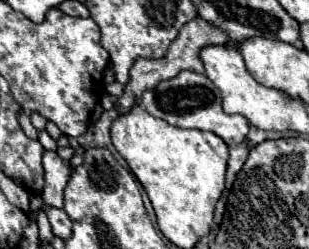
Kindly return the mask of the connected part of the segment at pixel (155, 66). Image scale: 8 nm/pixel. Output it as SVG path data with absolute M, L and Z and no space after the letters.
M195 18L191 22L187 22L183 26L183 30L179 32L179 38L175 38L175 42L169 46L167 50L167 56L161 58L161 60L147 60L147 58L139 58L133 68L131 68L131 80L125 84L125 92L123 96L117 100L117 108L119 112L127 112L131 106L139 104L141 102L141 94L145 90L151 90L155 88L159 82L163 80L169 80L169 78L175 78L181 70L191 70L191 72L199 72L203 74L205 68L203 68L203 62L199 58L201 50L205 46L217 46L217 44L225 44L227 42L227 36L223 30L217 30L217 28L211 28L207 22L203 22L201 18Z

